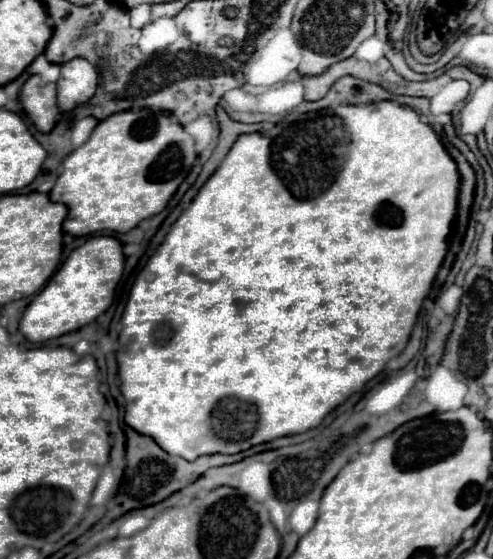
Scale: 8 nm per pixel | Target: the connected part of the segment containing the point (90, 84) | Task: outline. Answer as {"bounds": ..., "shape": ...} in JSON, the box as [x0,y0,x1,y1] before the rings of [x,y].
{"bounds":[58,59,98,111],"shape":[[[72,59],[62,65],[58,79],[58,107],[72,111],[90,101],[98,87],[98,73],[86,59]]]}

